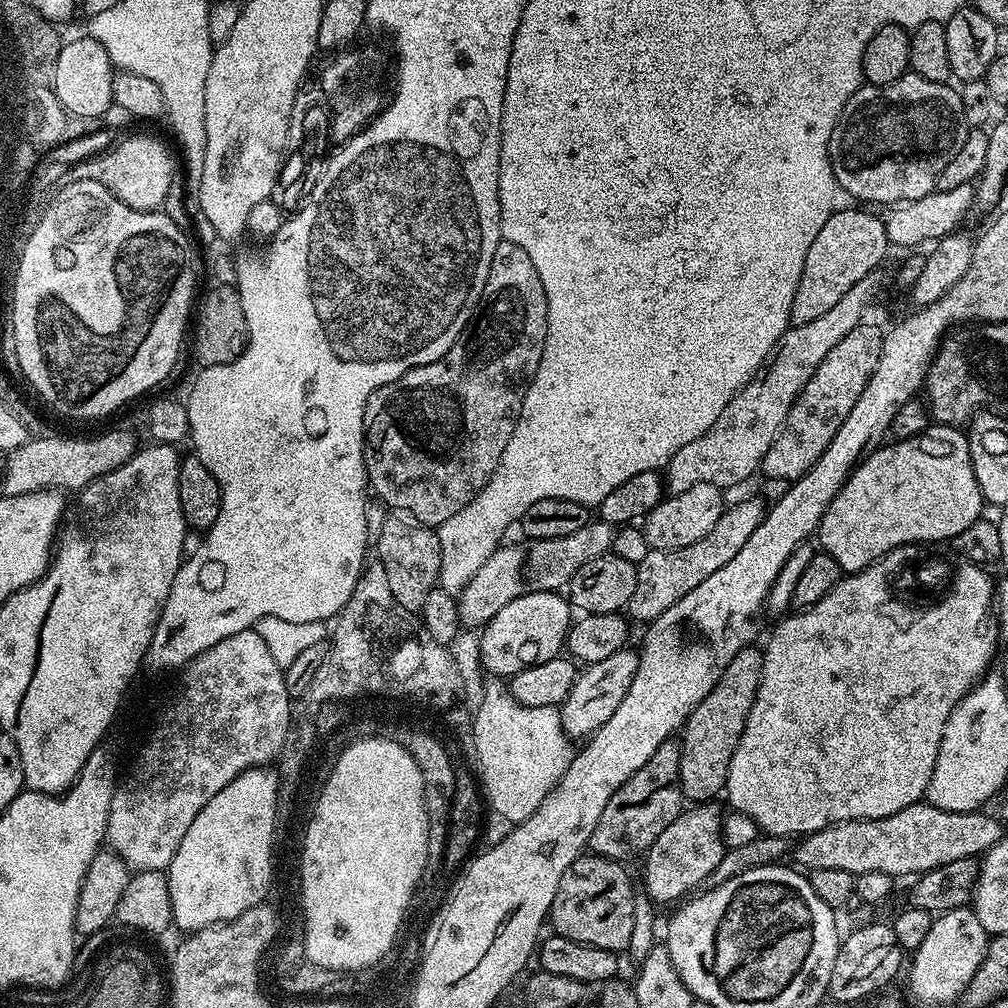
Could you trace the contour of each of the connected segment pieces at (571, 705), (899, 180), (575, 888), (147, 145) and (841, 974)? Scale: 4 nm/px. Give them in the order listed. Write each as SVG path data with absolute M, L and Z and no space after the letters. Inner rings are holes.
M628 651L615 652L602 662L594 662L579 669L574 686L560 708L560 719L564 721L569 737L587 738L595 734L604 725L606 718L610 718L610 714L618 710L622 698L626 698L626 690L630 690L630 682L634 682L640 665L639 655L635 651Z
M911 70L886 86L869 83L861 86L850 102L846 102L842 114L836 119L834 134L830 134L828 153L837 189L841 193L849 192L856 199L853 201L868 206L896 206L935 192L938 174L942 174L950 158L962 150L962 142L966 142L970 131L962 114L960 93L952 87L951 83L930 82L930 78L922 78Z
M579 856L566 874L562 874L562 882L558 882L558 894L554 894L552 908L548 911L551 931L562 938L570 938L570 942L623 953L630 942L630 933L634 931L634 906L638 899L624 867L621 861L608 856Z
M128 136L121 144L120 141L113 143L108 151L85 160L85 168L78 169L78 174L88 174L90 177L95 177L96 181L102 182L102 186L106 186L106 190L110 190L110 194L114 194L123 204L130 206L130 210L155 212L165 207L163 204L167 202L168 195L172 192L172 183L176 180L176 164L178 168L177 157L176 160L172 157L171 150L158 137Z
M891 923L868 924L865 928L856 928L849 936L847 933L841 939L838 958L834 958L834 971L830 973L828 996L837 1000L842 1006L856 1004L867 996L875 997L884 990L879 988L886 987L899 972L901 975L905 960L906 956L898 938L894 938ZM900 963L902 963L901 968Z

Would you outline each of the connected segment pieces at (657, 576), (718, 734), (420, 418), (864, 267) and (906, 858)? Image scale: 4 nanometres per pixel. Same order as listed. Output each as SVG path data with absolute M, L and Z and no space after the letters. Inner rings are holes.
M758 498L742 500L734 505L732 503L725 507L722 518L706 538L698 538L691 546L682 550L658 550L651 549L642 558L638 566L638 586L634 586L634 594L630 594L630 602L626 609L627 615L633 621L644 620L651 622L657 620L678 598L690 594L694 586L706 582L710 574L714 574L721 566L726 566L739 550L742 550L743 543L747 541L754 530L761 524L766 515L766 504Z
M749 646L738 650L730 666L722 670L722 678L718 678L714 690L710 690L710 694L706 694L706 698L702 698L702 702L688 716L688 722L682 729L684 740L682 739L680 750L680 788L684 791L685 801L712 802L717 799L715 796L719 792L721 795L725 791L724 783L730 770L730 758L734 758L734 750L742 738L744 723L756 701L763 665L764 654L759 647Z
M501 239L500 245L494 250L494 258L490 258L490 274L486 278L486 286L480 295L472 317L467 326L458 334L458 338L450 346L443 360L435 360L410 369L402 378L377 388L374 394L368 396L364 411L364 469L368 475L368 488L384 504L389 504L392 510L407 514L415 523L425 526L438 526L446 522L446 518L454 518L466 502L474 502L474 498L490 482L490 474L498 466L502 458L502 450L506 450L506 442L510 442L510 434L514 434L514 426L520 417L522 402L534 374L538 370L538 362L542 362L542 350L546 342L548 329L548 307L546 306L546 290L542 290L542 278L538 278L538 270L534 270L534 262L530 262L526 250L522 246L514 246L514 242Z
M860 206L852 207L856 208L841 207L833 212L826 222L826 226L822 226L822 231L819 232L818 238L814 238L810 250L806 250L806 262L802 266L802 278L798 282L798 290L794 290L794 306L790 306L792 324L814 322L814 318L820 317L821 314L826 314L826 310L834 307L853 286L858 286L858 282L862 282L862 278L873 275L877 271L876 267L883 262L884 255L890 251L883 219L879 215L875 216L872 213L875 211L865 210Z
M921 802L906 806L906 810L898 810L898 814L886 818L838 822L817 832L809 832L795 841L790 856L809 873L814 870L846 870L854 877L881 872L893 878L912 878L943 864L983 857L1005 834L1006 828L999 815L992 813L991 816L988 810L951 812Z

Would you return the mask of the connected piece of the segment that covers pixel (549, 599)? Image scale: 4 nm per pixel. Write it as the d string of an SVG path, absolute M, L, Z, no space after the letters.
M559 591L521 594L514 602L506 602L479 633L480 660L485 670L496 678L511 678L530 666L550 662L561 655L568 639L568 625L573 619L573 609Z

